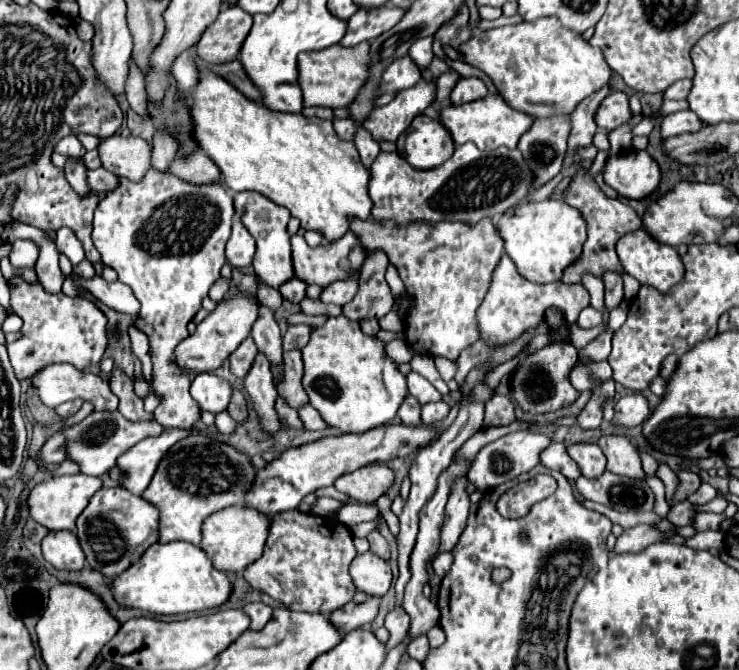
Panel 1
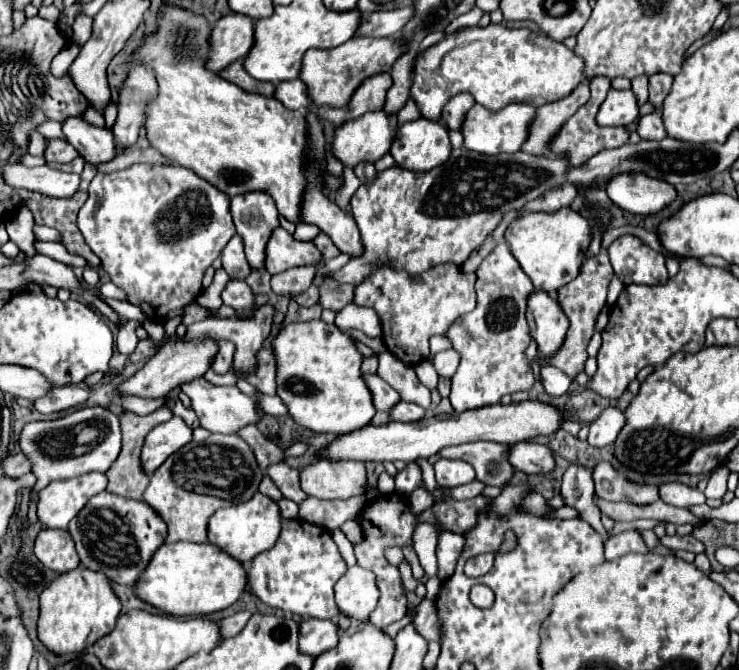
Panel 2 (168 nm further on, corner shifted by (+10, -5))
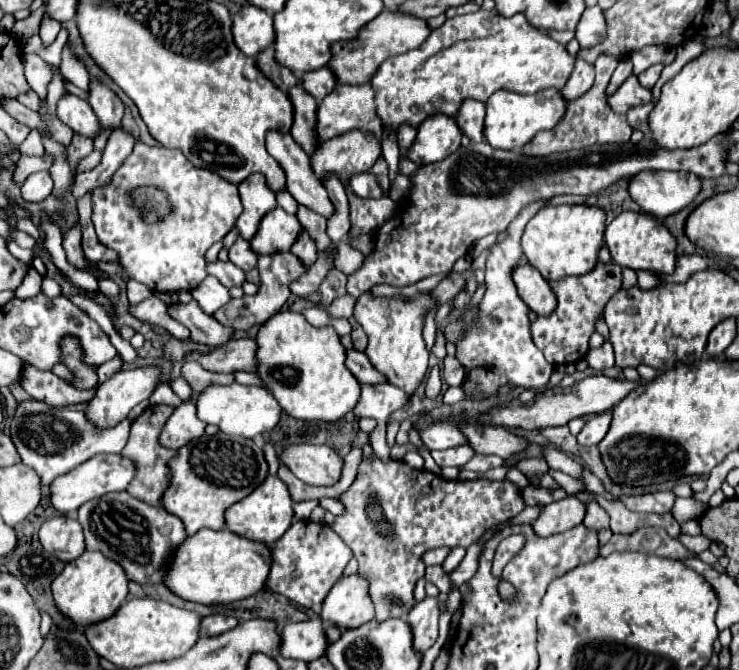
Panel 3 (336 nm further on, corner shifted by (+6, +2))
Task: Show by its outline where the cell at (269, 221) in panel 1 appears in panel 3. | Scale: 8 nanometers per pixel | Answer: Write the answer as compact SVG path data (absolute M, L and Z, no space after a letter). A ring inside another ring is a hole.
M254 173L254 177L242 181L242 185L238 185L238 193L242 199L244 211L238 217L236 227L246 241L252 241L254 235L258 233L258 227L264 215L270 213L274 207L278 207L276 195L274 191L268 189L266 179L260 173Z

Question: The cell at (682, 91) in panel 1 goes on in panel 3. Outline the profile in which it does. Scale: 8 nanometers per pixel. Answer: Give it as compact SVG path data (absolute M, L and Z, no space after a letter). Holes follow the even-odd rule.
M658 63L658 65L652 65L652 67L650 67L650 69L646 69L642 75L638 75L640 83L642 83L646 89L652 89L652 87L656 85L656 81L660 79L660 73L662 73L662 69L664 69L664 65L662 65L662 63Z

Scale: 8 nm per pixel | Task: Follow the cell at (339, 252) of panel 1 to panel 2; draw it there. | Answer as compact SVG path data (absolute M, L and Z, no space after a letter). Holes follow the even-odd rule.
M282 226L274 228L270 240L266 244L266 270L270 274L284 272L292 266L316 266L322 260L322 254L312 242L296 240Z

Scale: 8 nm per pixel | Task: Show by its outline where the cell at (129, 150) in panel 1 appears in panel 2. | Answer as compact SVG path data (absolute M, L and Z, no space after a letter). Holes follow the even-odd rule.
M70 116L70 120L62 122L62 130L66 140L78 150L78 154L94 166L98 166L100 162L108 162L116 156L114 136L106 128L96 128L80 116Z

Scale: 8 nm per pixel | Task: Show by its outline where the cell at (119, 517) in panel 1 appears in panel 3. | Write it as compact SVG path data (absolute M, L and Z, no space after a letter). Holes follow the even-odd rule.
M126 491L96 497L78 509L78 523L84 529L86 549L100 551L108 559L122 565L130 581L160 583L172 551L186 539L178 517L170 515L164 507L150 507L140 499L130 497Z

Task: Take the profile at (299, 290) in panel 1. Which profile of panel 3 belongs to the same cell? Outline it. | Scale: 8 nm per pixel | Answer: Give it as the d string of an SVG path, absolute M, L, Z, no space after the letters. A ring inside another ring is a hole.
M304 231L302 237L298 237L298 241L294 243L294 249L292 253L302 261L304 267L312 267L318 259L318 253L316 253L316 243L308 237L308 233Z

